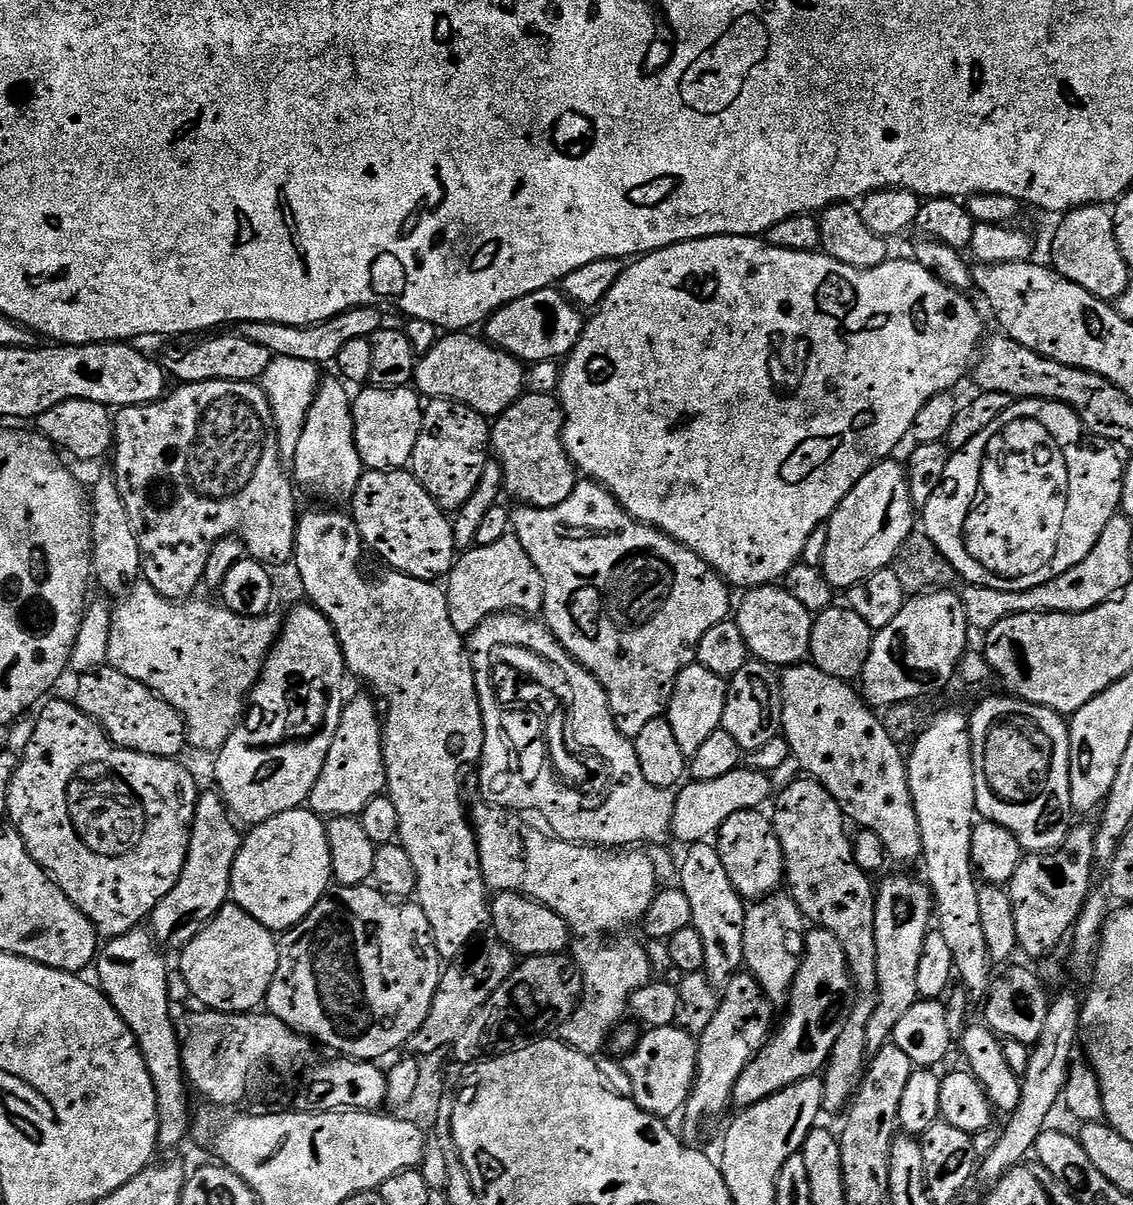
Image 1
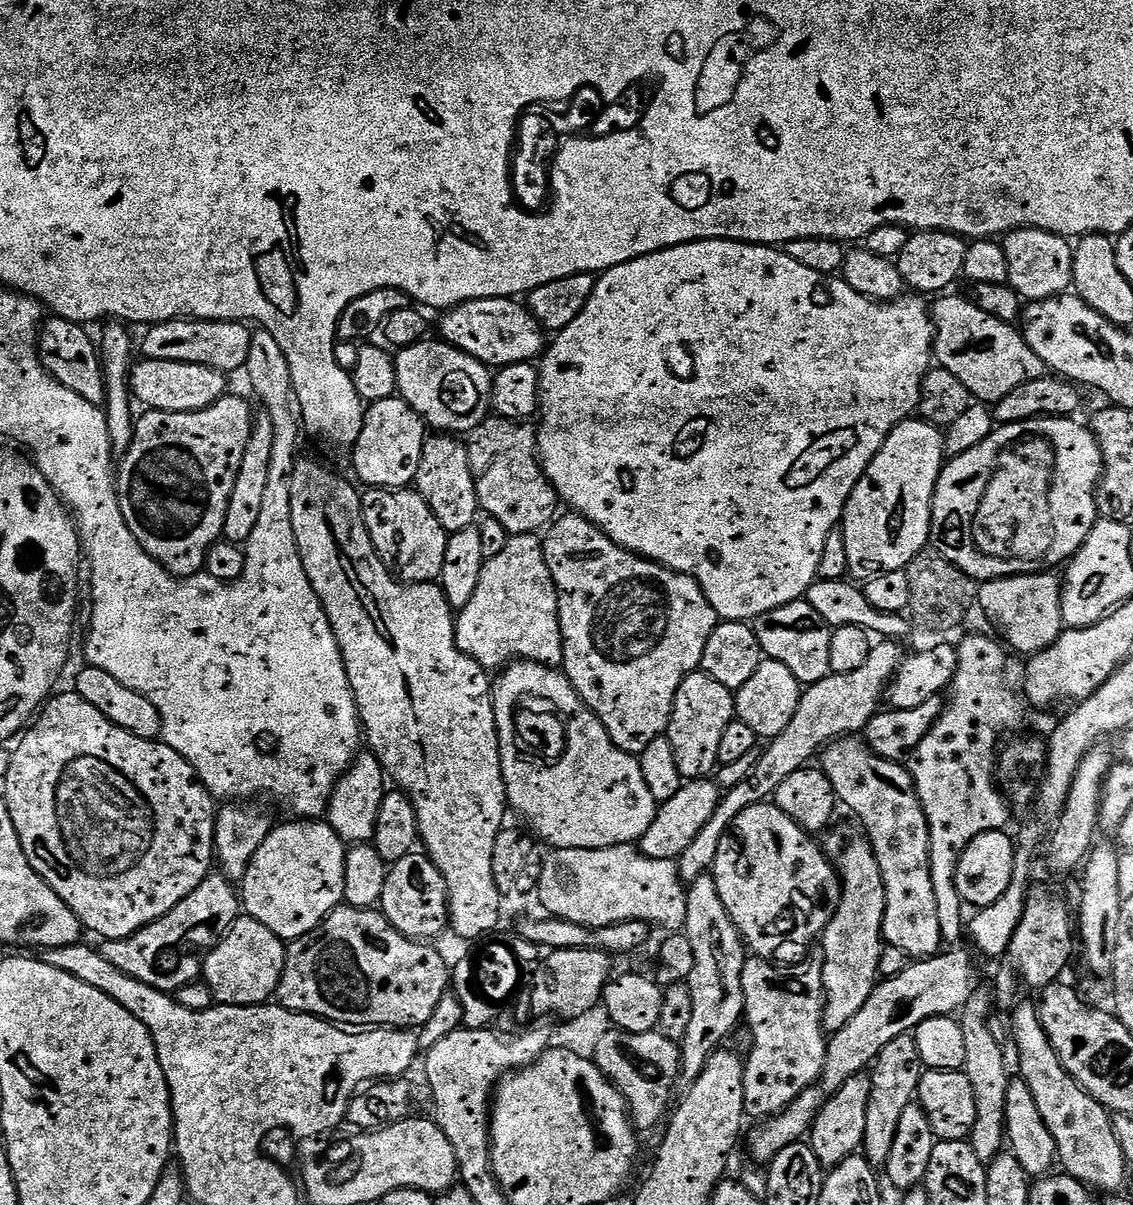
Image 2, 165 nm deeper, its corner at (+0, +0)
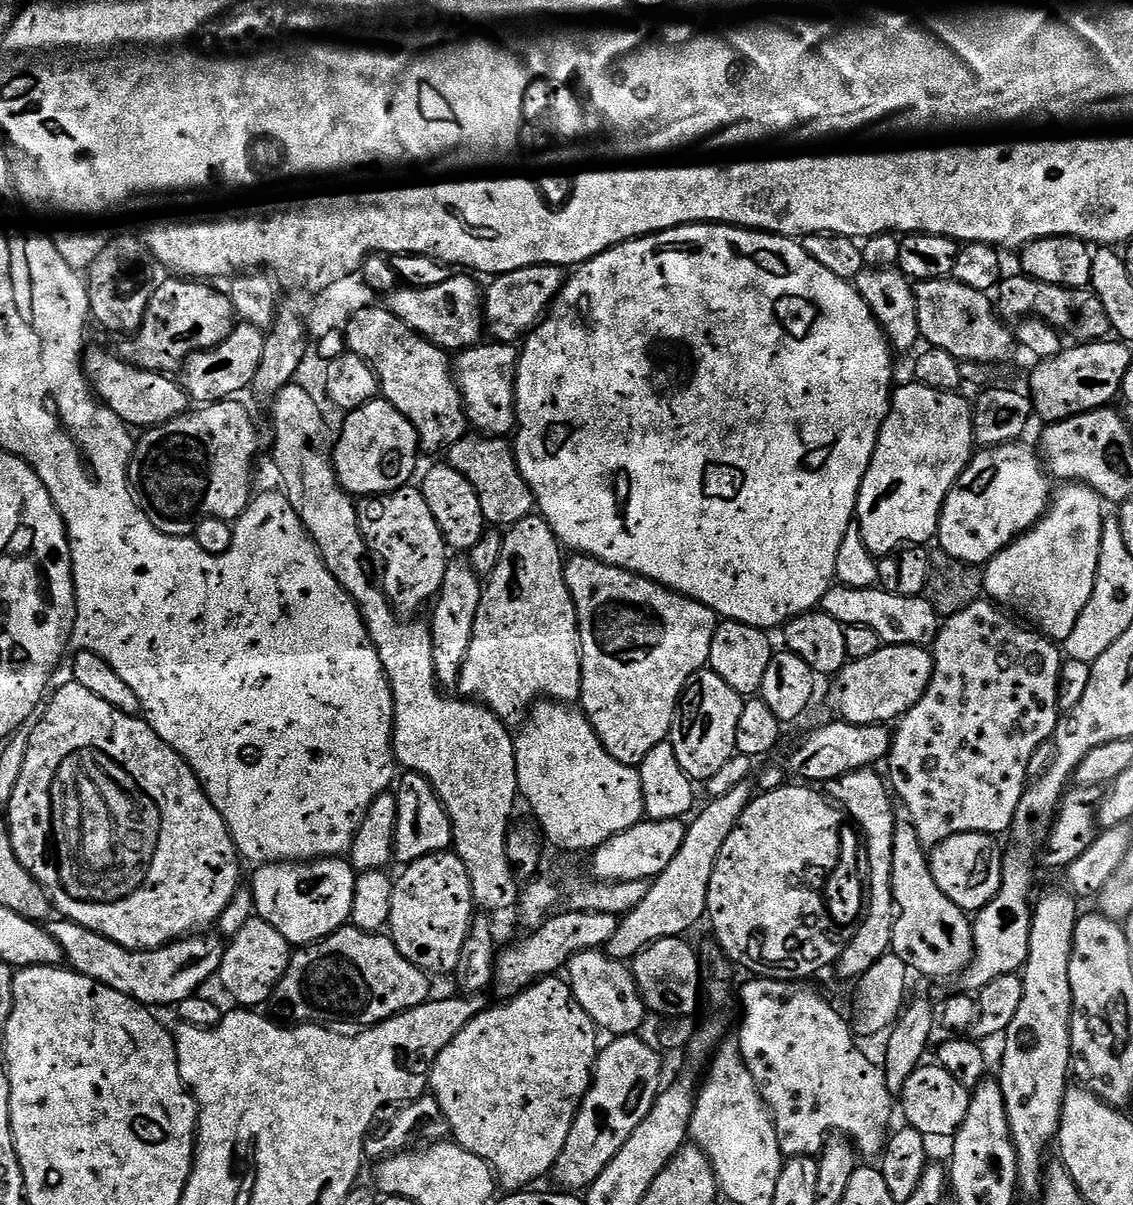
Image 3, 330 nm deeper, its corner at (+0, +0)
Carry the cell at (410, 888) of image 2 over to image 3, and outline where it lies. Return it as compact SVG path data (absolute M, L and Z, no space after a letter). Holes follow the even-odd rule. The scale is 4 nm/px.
M455 851L435 852L426 858L418 858L414 863L407 865L399 877L395 877L390 898L390 935L407 960L422 971L455 973L458 958L462 954L462 946L472 929L474 919L474 901L470 874L466 874L466 866L456 857Z

